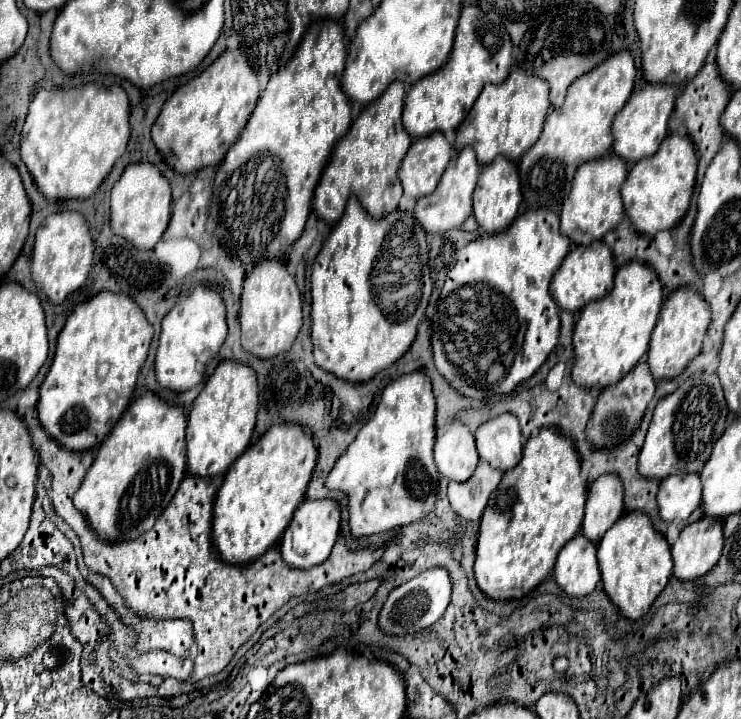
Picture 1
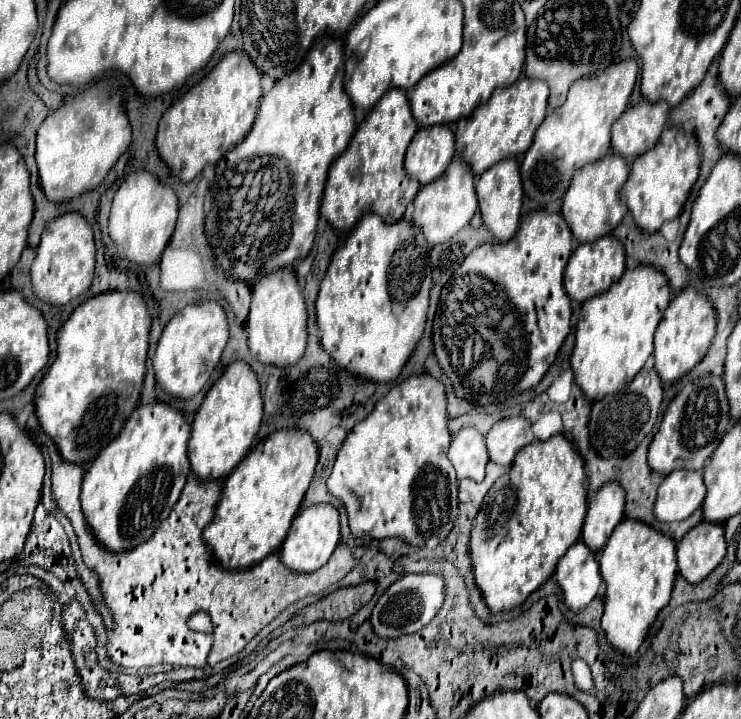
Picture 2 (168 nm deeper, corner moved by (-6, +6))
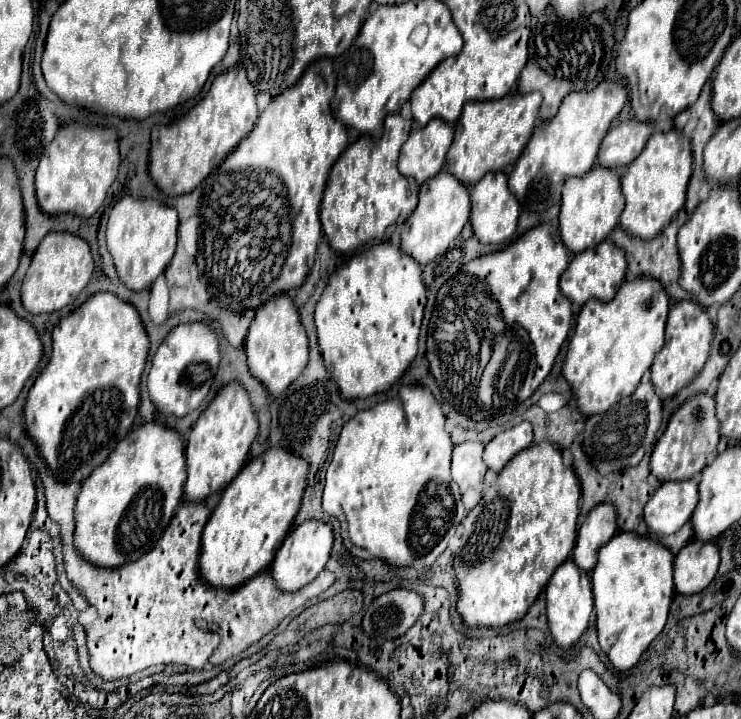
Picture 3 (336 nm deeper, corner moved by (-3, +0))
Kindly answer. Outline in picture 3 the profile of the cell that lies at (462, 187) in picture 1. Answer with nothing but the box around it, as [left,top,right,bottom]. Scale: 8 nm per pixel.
[402,170,470,264]

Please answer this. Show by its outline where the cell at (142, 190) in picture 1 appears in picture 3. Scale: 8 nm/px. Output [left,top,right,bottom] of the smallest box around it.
[106,196,178,290]

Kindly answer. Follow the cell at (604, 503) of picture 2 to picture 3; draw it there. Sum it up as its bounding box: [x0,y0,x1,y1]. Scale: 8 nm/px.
[572,502,618,570]

